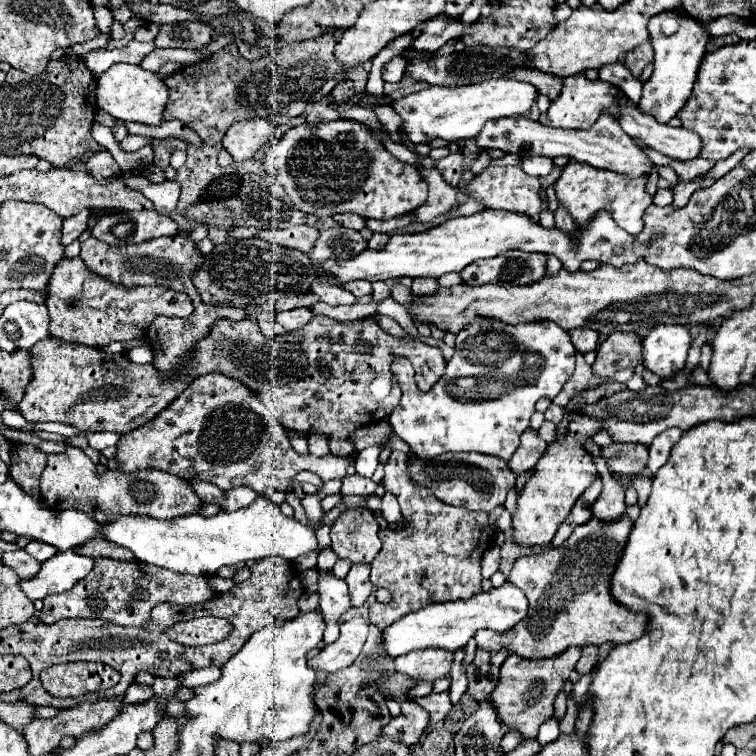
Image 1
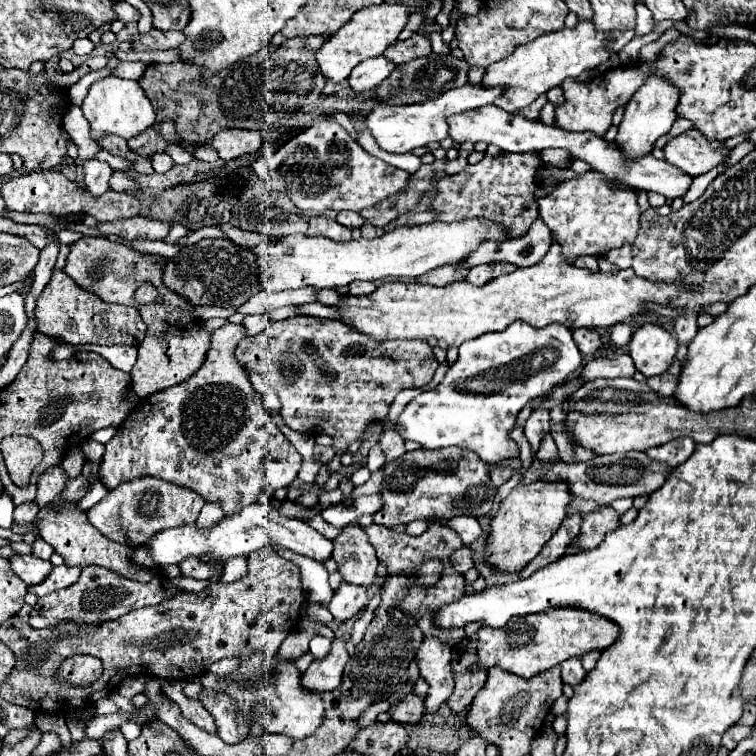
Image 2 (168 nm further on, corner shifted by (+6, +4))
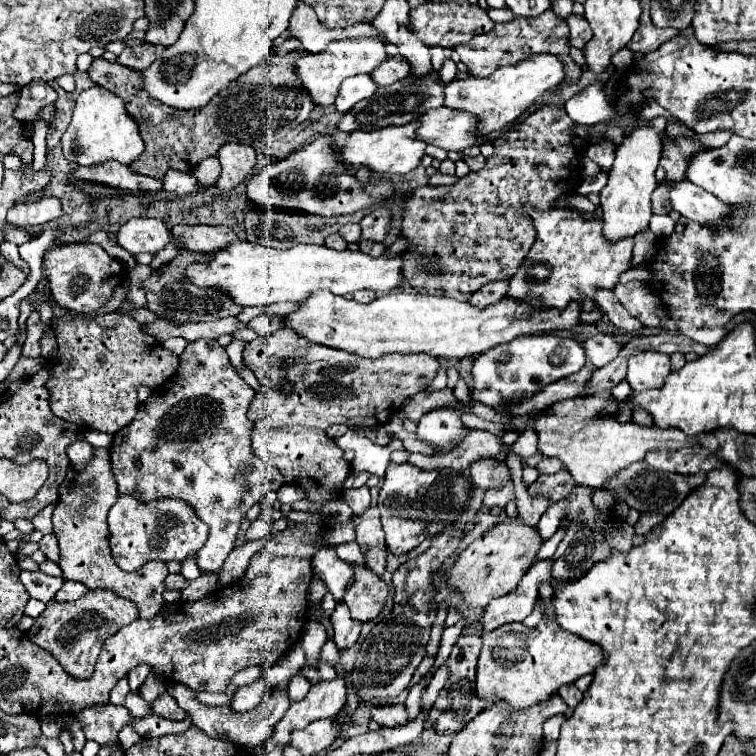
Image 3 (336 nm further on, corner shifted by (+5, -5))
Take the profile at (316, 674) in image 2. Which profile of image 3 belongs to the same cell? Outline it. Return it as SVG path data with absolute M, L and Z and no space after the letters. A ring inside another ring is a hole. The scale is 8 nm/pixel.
M337 673L333 681L321 681L311 687L303 701L291 703L285 717L275 725L271 737L275 743L287 747L289 737L297 729L305 729L305 725L317 719L335 717L347 703L343 673Z

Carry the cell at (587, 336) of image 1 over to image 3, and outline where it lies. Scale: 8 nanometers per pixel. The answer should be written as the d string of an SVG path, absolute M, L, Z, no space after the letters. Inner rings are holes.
M595 335L591 339L585 341L585 353L587 353L587 359L595 365L595 367L601 367L601 365L609 365L609 361L613 361L619 353L619 349L623 347L621 339L617 339L615 335Z

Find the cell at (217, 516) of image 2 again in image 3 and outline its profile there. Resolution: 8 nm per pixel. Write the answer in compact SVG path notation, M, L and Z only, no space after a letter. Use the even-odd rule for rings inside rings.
M189 557L185 561L185 565L181 567L181 575L187 579L187 581L193 581L199 577L199 567L195 565L195 557Z

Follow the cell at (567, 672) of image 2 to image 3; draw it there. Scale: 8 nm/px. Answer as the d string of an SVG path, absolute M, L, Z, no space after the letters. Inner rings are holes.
M569 683L569 685L563 685L561 689L559 689L559 695L561 695L561 699L569 705L569 707L575 707L575 705L579 705L581 703L581 697L583 697L583 693L573 685L573 683Z

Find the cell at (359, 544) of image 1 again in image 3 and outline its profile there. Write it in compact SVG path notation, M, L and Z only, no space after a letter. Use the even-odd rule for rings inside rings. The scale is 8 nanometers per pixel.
M353 565L353 569L355 569L355 583L347 589L345 605L349 607L351 617L355 621L371 623L385 607L389 585L363 565Z

